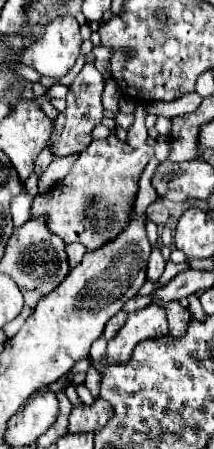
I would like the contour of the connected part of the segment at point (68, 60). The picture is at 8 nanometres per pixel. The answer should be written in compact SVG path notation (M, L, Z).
M56 16L46 24L44 36L18 58L22 64L36 68L42 76L66 76L80 54L82 38L74 16Z

